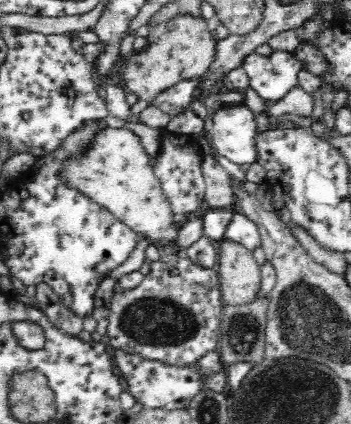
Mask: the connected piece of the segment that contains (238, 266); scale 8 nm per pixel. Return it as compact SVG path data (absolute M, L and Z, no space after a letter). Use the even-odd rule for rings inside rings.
M220 241L221 293L224 306L246 307L262 291L262 271L253 251Z

